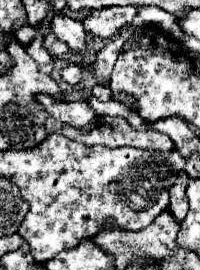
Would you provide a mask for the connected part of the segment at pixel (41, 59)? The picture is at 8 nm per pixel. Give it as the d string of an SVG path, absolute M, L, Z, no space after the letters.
M40 35L40 37L36 37L28 47L24 47L26 53L28 53L28 55L38 63L38 65L44 65L44 63L50 63L50 61L52 61L50 53L42 47L42 41L44 41L44 37Z

